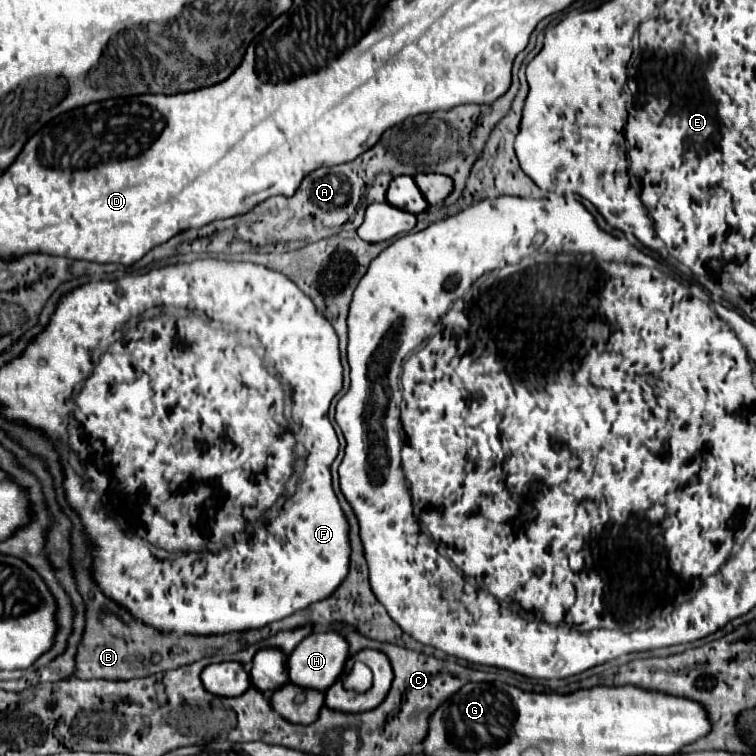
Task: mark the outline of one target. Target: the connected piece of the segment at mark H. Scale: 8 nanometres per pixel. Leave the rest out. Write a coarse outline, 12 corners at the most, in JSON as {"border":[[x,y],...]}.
{"border":[[337,632],[311,634],[289,654],[289,682],[325,692],[349,646]]}

